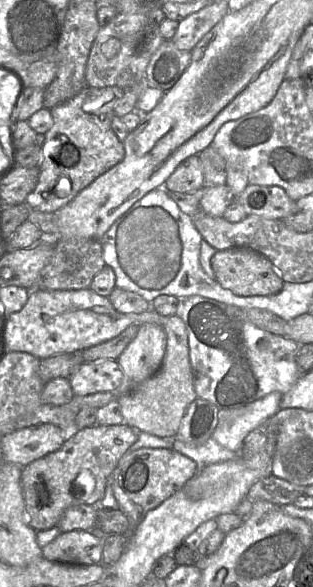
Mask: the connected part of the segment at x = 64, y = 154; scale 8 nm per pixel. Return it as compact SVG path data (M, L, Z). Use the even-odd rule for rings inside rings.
M87 86L72 99L50 110L54 125L45 134L38 183L25 200L25 205L29 209L45 213L57 212L99 176L124 159L123 142L118 139L111 128L112 118L116 116L114 114L115 104L123 97L124 92L124 89L116 86L104 88Z

